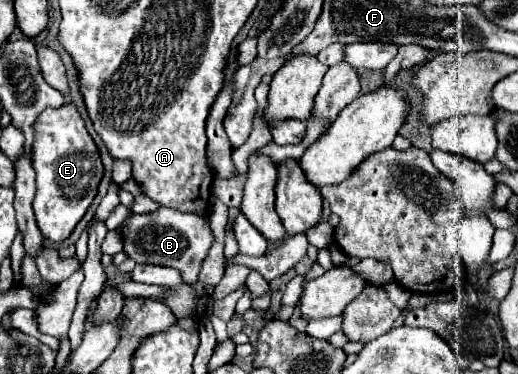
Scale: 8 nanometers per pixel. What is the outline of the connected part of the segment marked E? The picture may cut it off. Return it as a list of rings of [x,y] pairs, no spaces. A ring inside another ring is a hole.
[[[68,102],[60,110],[44,110],[44,114],[40,114],[40,122],[36,122],[32,166],[36,170],[38,186],[34,198],[38,228],[44,238],[52,242],[64,242],[92,204],[104,172],[94,140],[84,128],[84,120],[74,104]]]

